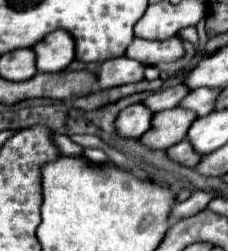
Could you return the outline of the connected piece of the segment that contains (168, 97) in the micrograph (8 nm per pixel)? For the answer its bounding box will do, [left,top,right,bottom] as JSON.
[143,82,191,112]

